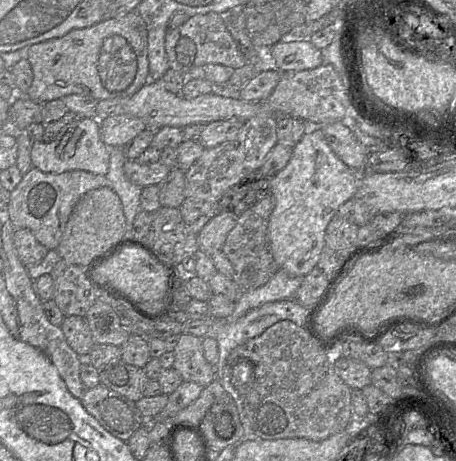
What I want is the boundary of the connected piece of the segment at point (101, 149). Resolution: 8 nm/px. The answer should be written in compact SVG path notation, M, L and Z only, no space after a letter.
M82 118L64 126L51 142L33 142L31 164L45 173L81 170L106 176L110 165L110 148L101 139L100 121L97 118Z

